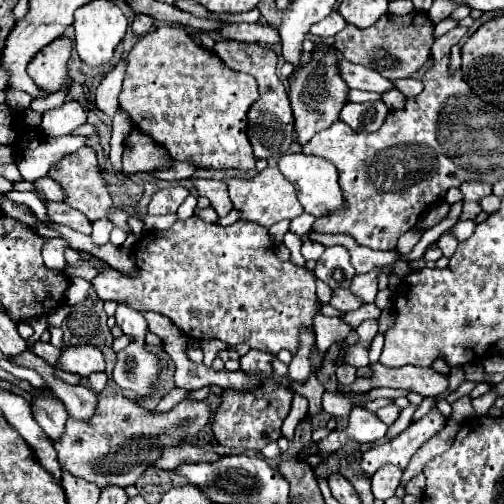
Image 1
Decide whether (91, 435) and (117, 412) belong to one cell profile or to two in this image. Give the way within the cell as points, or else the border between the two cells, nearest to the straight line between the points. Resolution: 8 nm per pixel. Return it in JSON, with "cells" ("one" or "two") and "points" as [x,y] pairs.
{"cells":"one","points":[[104,421]]}

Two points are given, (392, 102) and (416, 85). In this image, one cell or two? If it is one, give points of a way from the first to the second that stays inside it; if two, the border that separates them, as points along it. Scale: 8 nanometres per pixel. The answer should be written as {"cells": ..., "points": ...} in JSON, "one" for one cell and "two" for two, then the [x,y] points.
{"cells":"two","points":[[394,89],[402,92],[402,94],[404,94],[404,96],[407,99]]}

